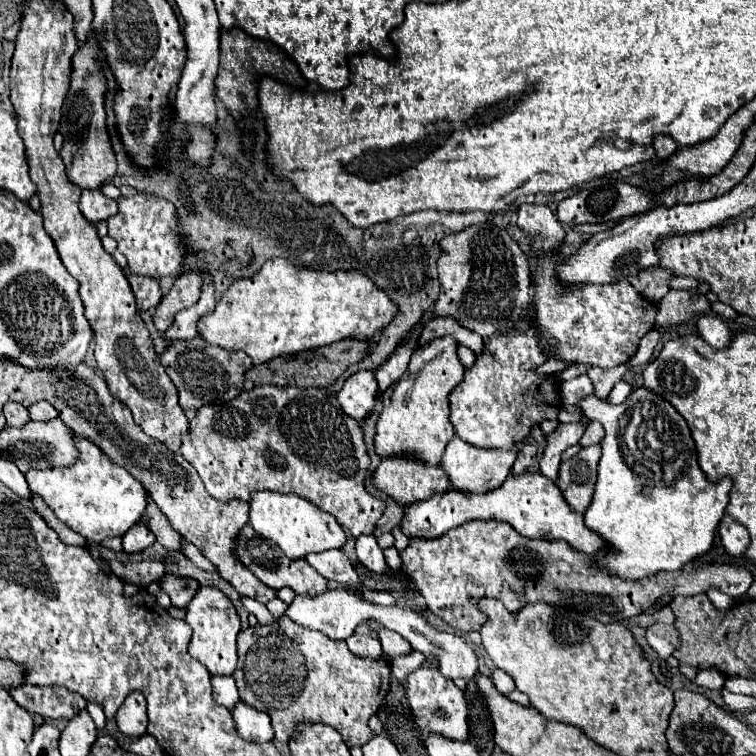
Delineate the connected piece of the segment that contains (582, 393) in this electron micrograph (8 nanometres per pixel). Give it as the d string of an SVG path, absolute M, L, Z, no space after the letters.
M580 375L572 381L566 381L560 387L560 395L562 395L564 405L578 405L578 401L582 401L584 397L588 397L592 393L594 393L592 381L586 375Z

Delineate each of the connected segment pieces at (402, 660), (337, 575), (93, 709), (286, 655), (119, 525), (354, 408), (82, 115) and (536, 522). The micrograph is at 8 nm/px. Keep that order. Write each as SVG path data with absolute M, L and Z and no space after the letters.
M412 649L408 655L398 655L392 661L392 675L404 685L406 683L406 673L412 673L414 669L418 669L418 665L422 665L424 655L416 649Z
M336 549L336 551L322 551L322 553L312 553L310 557L306 557L306 561L318 571L322 573L322 577L336 581L344 587L348 587L348 591L354 591L356 597L362 599L362 593L358 593L358 585L362 583L358 571L352 567L352 563L348 561L348 557Z
M90 701L90 703L86 705L86 711L90 713L90 717L94 719L94 723L96 723L96 727L98 727L98 729L102 729L102 727L106 725L106 717L104 717L104 707L102 707L100 703L92 703L92 701Z
M280 617L272 625L256 625L238 633L238 663L232 673L240 699L254 709L270 715L276 741L286 743L296 721L322 721L332 725L348 747L362 747L374 737L368 719L378 711L382 699L390 691L390 667L382 659L362 659L350 653L344 641L330 641L324 633L306 629L288 617Z
M74 433L72 439L78 451L76 463L44 471L30 469L26 473L30 491L40 495L62 523L88 541L102 543L108 537L122 537L144 515L148 505L146 489L124 467L112 463L96 443L80 437L78 433Z
M360 371L346 379L338 393L338 401L352 419L362 421L376 405L376 389L374 371Z
M92 35L84 47L72 57L72 75L70 75L70 91L64 99L62 119L58 131L64 135L64 147L60 149L60 159L66 165L68 179L80 189L100 189L104 183L112 181L116 173L116 159L110 147L110 137L106 131L106 113L104 113L104 93L106 79L102 75L100 63L96 55L100 45Z
M528 471L520 475L510 475L498 489L492 489L488 493L460 493L450 489L446 493L436 493L426 501L414 501L404 509L400 529L408 537L434 539L474 519L494 519L510 523L518 533L526 537L566 539L570 545L586 555L594 553L594 549L602 545L602 539L594 531L586 529L586 525L582 525L582 515L574 513L570 505L562 501L562 493L560 489L556 489L556 483L548 477L542 477L540 473Z

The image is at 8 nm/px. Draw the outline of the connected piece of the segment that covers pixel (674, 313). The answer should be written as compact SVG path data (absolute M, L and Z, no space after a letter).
M668 291L656 303L656 329L666 329L670 325L686 325L694 315L708 313L710 303L700 291Z

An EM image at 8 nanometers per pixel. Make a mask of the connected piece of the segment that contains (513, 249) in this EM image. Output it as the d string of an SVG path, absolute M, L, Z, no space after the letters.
M498 223L470 225L440 241L440 295L432 305L434 317L452 317L462 327L488 339L494 333L526 329L530 321L530 265L508 231Z

